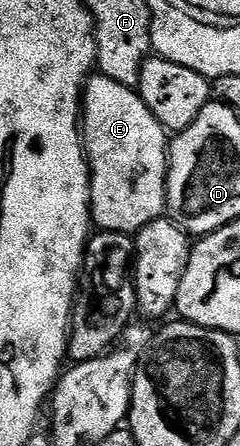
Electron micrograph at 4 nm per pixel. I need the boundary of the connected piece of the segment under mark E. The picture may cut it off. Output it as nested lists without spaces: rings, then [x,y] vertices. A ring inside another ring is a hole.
[[[100,73],[88,78],[81,104],[83,150],[91,167],[91,217],[102,231],[137,233],[155,219],[164,218],[167,209],[167,148],[169,132],[153,117],[149,105],[134,87],[111,80]]]

